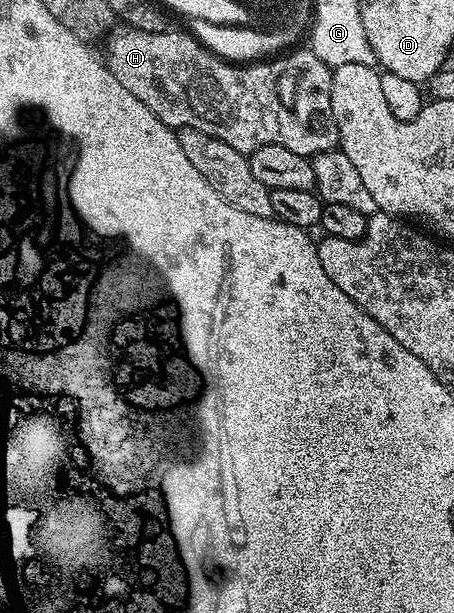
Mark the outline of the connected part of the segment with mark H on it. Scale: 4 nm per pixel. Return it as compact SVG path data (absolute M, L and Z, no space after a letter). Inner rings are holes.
M118 29L105 40L105 43L106 55L104 54L104 62L116 77L116 81L120 81L120 85L124 85L124 89L128 89L132 93L132 97L136 97L136 101L141 103L141 106L145 107L147 112L162 124L163 128L181 129L187 127L188 129L196 129L200 133L208 133L208 137L216 137L220 141L224 141L224 145L232 145L232 149L243 153L260 149L260 145L284 145L284 149L292 149L292 153L313 157L325 151L333 151L338 147L336 117L332 117L332 77L334 72L324 61L320 61L320 57L316 57L314 51L309 49L303 49L303 51L291 50L289 53L282 53L265 61L239 65L237 63L227 63L225 59L214 55L208 48L203 47L194 38L193 34L186 32L185 35L184 32L173 31L173 29L167 29L160 33Z

